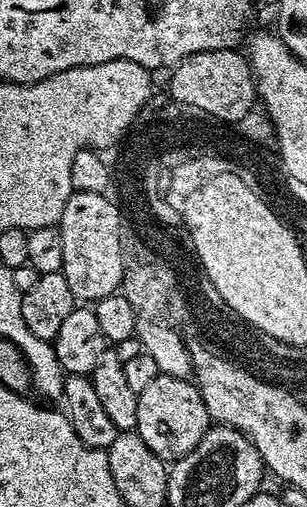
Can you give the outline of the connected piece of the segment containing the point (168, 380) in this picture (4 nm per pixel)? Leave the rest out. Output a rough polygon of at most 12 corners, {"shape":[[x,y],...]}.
{"shape":[[159,374],[137,394],[136,432],[166,463],[211,428],[192,380]]}

